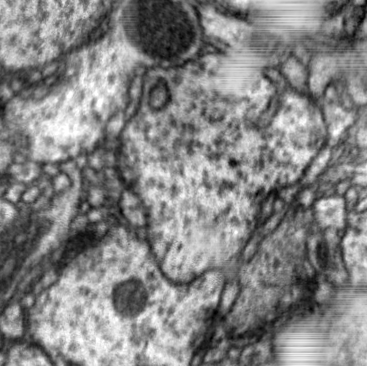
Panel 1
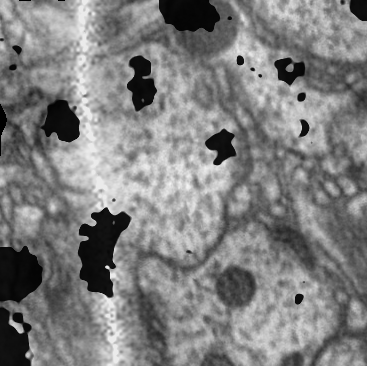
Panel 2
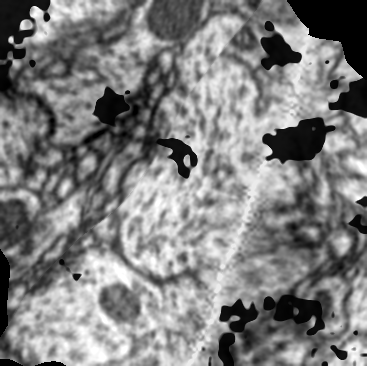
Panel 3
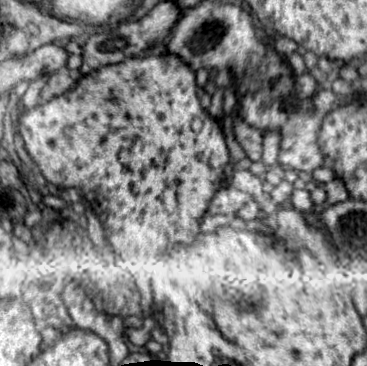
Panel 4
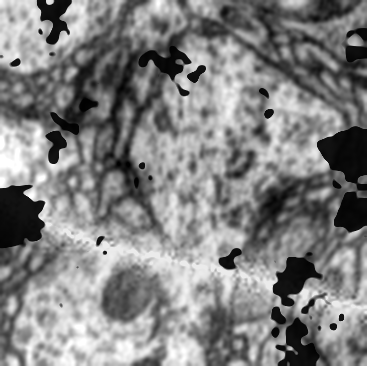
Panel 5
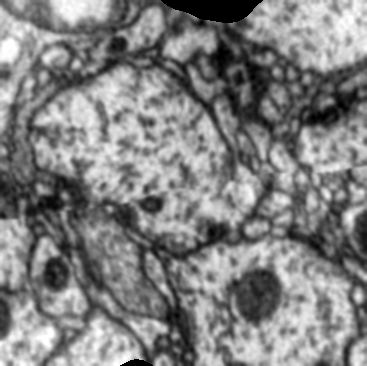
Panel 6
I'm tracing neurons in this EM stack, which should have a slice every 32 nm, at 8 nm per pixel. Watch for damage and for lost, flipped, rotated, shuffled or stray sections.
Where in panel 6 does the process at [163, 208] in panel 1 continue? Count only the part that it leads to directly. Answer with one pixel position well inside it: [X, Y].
[137, 137]

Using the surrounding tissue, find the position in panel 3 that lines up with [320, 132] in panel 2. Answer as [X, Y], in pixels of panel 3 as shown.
[60, 120]

